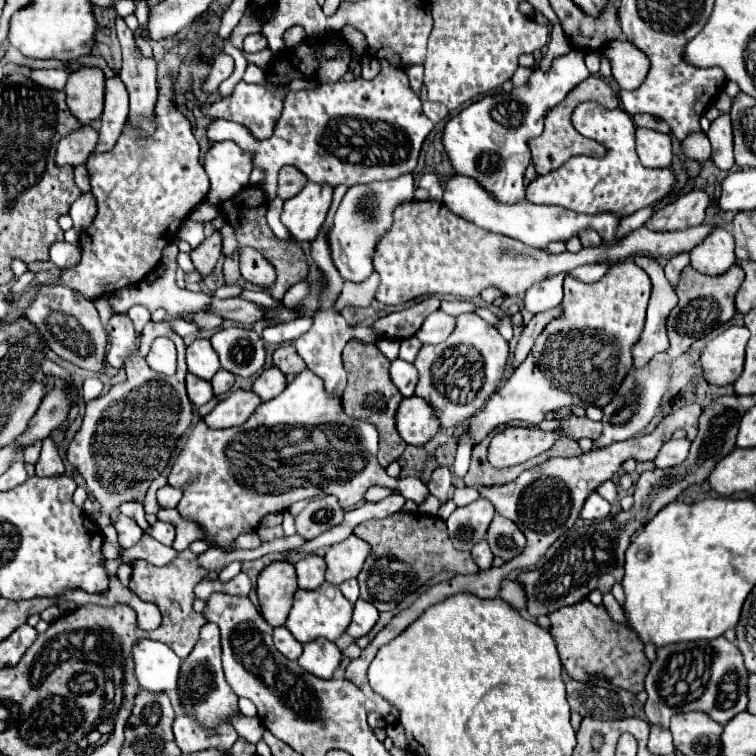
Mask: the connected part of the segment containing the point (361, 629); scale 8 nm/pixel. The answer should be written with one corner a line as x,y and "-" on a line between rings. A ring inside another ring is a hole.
359,599
355,603
355,609
353,609
353,621
349,623
349,627
347,627
345,633
351,639
363,637
363,635
367,635
373,629
373,625
377,623
377,619
379,619
379,611
373,605
369,605
367,601

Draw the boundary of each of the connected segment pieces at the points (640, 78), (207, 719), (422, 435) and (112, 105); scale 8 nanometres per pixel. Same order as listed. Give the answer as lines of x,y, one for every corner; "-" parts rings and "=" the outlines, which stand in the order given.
625,39
609,41
609,45
605,45
603,53
611,61
613,77
621,89
633,91
645,81
645,77
649,73
649,59
633,43
629,43
=
205,623
201,629
201,637
193,647
191,655
181,665
179,675
179,695
185,707
185,715
197,717
203,727
215,727
221,721
229,721
233,713
239,711
237,695
229,689
225,681
223,667
221,667
221,643
219,643
219,629
215,623
=
421,397
403,399
397,409
397,431
409,445
425,445
437,431
439,419
=
119,77
107,79
105,85
105,111
101,117
101,131
99,131
99,143
95,153
109,151
117,143
117,137
121,135
123,125
127,123
129,115
129,97
123,81

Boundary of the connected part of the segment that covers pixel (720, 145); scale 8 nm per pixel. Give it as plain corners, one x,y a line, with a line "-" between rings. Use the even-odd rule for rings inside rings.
727,113
719,115
709,131
707,131
707,137
711,141
711,147
713,147
713,157
711,161
723,169
723,171
729,171
733,165
735,165
735,159
733,159
733,133
731,133
731,117

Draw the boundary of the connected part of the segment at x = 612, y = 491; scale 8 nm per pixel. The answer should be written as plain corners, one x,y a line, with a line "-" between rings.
603,481
603,485
599,485
595,491
597,491
603,499
607,499
609,503
617,499
617,487
615,487
611,481

